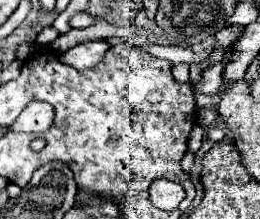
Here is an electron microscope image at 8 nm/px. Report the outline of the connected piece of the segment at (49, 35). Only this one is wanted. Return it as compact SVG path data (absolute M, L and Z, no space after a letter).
M52 26L45 27L37 36L35 42L40 45L50 45L60 35Z

